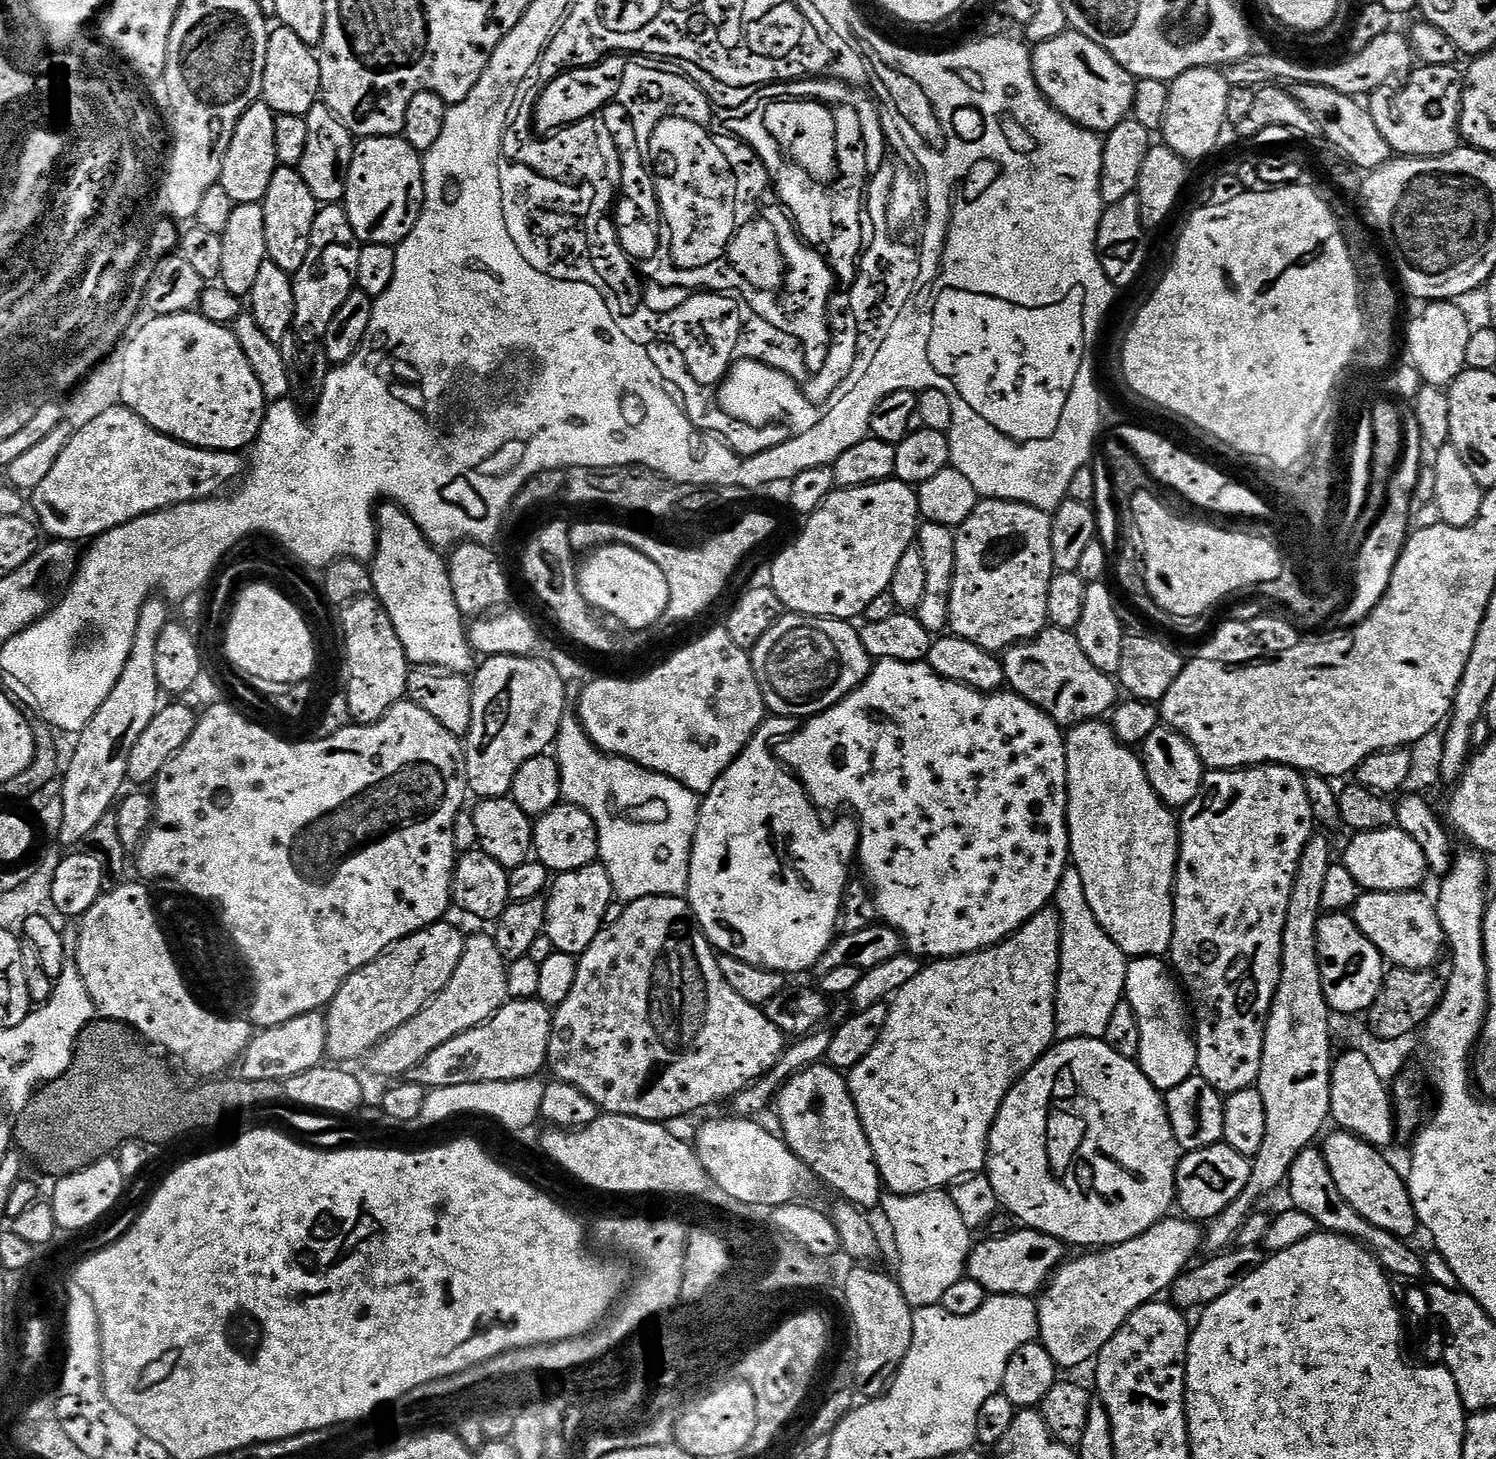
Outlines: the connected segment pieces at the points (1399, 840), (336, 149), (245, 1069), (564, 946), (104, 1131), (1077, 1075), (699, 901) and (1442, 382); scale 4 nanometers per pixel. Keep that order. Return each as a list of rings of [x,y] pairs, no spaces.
[[[1393,826],[1386,830],[1357,832],[1351,838],[1353,840],[1342,856],[1342,862],[1350,874],[1354,874],[1361,889],[1370,892],[1414,892],[1421,887],[1424,876],[1429,875],[1422,846],[1418,846],[1418,842],[1414,842],[1414,838],[1400,828]]]
[[[323,102],[312,107],[306,119],[306,154],[302,154],[302,162],[298,165],[300,177],[306,186],[310,186],[310,194],[314,194],[317,205],[340,204],[346,194],[350,162],[354,158],[357,141],[352,131]]]
[[[307,1012],[290,1022],[282,1022],[282,1026],[274,1026],[273,1028],[257,1031],[253,1035],[252,1041],[246,1046],[244,1055],[238,1061],[239,1075],[250,1082],[270,1082],[271,1080],[283,1082],[311,1068],[321,1067],[322,1061],[326,1056],[327,1025],[327,1019],[320,1012]]]
[[[599,862],[582,866],[582,870],[559,873],[551,881],[546,903],[548,909],[544,931],[550,938],[553,949],[557,953],[565,952],[572,958],[579,957],[580,953],[585,952],[590,946],[590,942],[594,942],[594,938],[604,927],[606,923],[604,915],[607,914],[608,907],[614,904],[610,874]]]
[[[96,1018],[91,1024],[81,1031],[77,1038],[76,1049],[73,1050],[72,1064],[66,1070],[64,1076],[51,1080],[48,1083],[42,1083],[36,1088],[32,1095],[32,1099],[25,1109],[21,1110],[14,1120],[14,1144],[17,1149],[23,1152],[23,1155],[30,1161],[36,1160],[36,1164],[51,1178],[59,1178],[61,1176],[69,1176],[78,1170],[82,1170],[86,1166],[90,1166],[99,1160],[109,1159],[113,1154],[120,1151],[124,1144],[132,1141],[143,1141],[145,1145],[164,1144],[167,1140],[176,1140],[179,1136],[199,1133],[200,1130],[196,1124],[205,1124],[207,1129],[216,1126],[216,1116],[220,1116],[220,1112],[216,1112],[216,1088],[202,1088],[204,1092],[192,1092],[187,1087],[188,1096],[184,1096],[184,1088],[181,1092],[172,1092],[172,1079],[177,1076],[173,1069],[168,1069],[147,1043],[142,1042],[141,1037],[133,1032],[127,1024],[123,1024],[120,1020],[110,1020],[107,1018]]]
[[[1103,1038],[1060,1040],[1053,1043],[1043,1058],[1006,1094],[988,1135],[986,1174],[990,1178],[990,1186],[994,1186],[994,1194],[1000,1200],[1000,1208],[1009,1217],[1017,1216],[1023,1227],[1050,1234],[1068,1246],[1077,1244],[1080,1250],[1103,1250],[1114,1244],[1130,1242],[1130,1238],[1138,1238],[1138,1234],[1146,1234],[1150,1226],[1154,1226],[1171,1213],[1168,1211],[1176,1204],[1176,1171],[1181,1155],[1178,1142],[1174,1138],[1174,1130],[1170,1130],[1170,1118],[1164,1105],[1164,1096],[1160,1089],[1153,1086],[1150,1078],[1146,1078],[1136,1060],[1122,1058],[1122,1054],[1114,1054],[1114,1050],[1110,1050]]]
[[[769,715],[761,724],[760,729],[752,735],[752,740],[740,752],[740,757],[727,768],[714,782],[714,786],[703,797],[700,806],[700,816],[696,819],[696,837],[692,840],[692,857],[688,863],[688,890],[686,899],[692,908],[692,914],[700,926],[701,932],[708,939],[717,953],[725,956],[733,956],[742,962],[750,962],[750,966],[759,968],[769,968],[775,972],[791,974],[791,972],[804,972],[815,969],[816,964],[826,954],[833,940],[838,935],[838,925],[840,922],[840,913],[844,907],[844,891],[850,879],[848,871],[854,868],[854,861],[858,856],[860,847],[860,830],[855,819],[836,820],[827,828],[820,821],[821,813],[814,807],[812,800],[808,796],[808,791],[803,788],[780,763],[777,753],[768,749],[768,743],[779,741],[781,738],[787,738],[796,731],[797,721],[790,716]]]
[[[1432,302],[1424,308],[1408,324],[1408,356],[1410,364],[1416,368],[1424,384],[1432,384],[1435,388],[1447,389],[1466,371],[1466,346],[1470,343],[1473,325],[1468,325],[1468,316],[1456,302]]]

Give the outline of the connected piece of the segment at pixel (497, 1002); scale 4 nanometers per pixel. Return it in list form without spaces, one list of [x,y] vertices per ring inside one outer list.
[[[469,935],[464,941],[462,958],[458,962],[458,970],[454,970],[454,978],[446,982],[444,989],[429,1000],[417,1016],[398,1026],[398,1030],[394,1030],[368,1053],[366,1063],[369,1070],[376,1076],[407,1077],[408,1072],[414,1070],[418,1062],[434,1054],[442,1042],[450,1042],[450,1038],[486,1023],[510,999],[506,990],[507,969],[508,964],[502,954],[498,954],[498,946],[491,935]]]

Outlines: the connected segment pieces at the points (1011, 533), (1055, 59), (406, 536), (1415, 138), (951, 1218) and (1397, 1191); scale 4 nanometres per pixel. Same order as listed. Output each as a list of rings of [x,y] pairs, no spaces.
[[[981,499],[974,514],[970,514],[970,518],[966,518],[966,522],[955,529],[956,569],[948,607],[951,635],[974,642],[974,646],[980,646],[987,652],[1000,654],[1023,644],[1025,640],[1033,640],[1049,627],[1046,598],[1054,575],[1054,554],[1050,554],[1051,529],[1051,515],[1040,508],[1016,504],[1012,500]]]
[[[1071,30],[1031,49],[1032,73],[1040,93],[1068,120],[1097,134],[1114,130],[1131,113],[1137,81],[1102,46]]]
[[[391,502],[381,503],[374,515],[377,533],[376,555],[370,561],[372,590],[386,614],[390,614],[390,622],[394,622],[394,634],[398,634],[398,642],[402,642],[402,650],[409,665],[442,672],[471,673],[474,668],[472,643],[468,640],[466,618],[458,610],[458,602],[454,602],[454,586],[450,586],[445,557],[425,538],[420,527],[398,505]]]
[[[1420,66],[1403,81],[1401,92],[1392,96],[1391,87],[1380,88],[1370,97],[1370,111],[1382,138],[1390,142],[1393,153],[1404,158],[1441,156],[1452,152],[1461,143],[1460,107],[1464,78],[1459,67]]]
[[[947,1189],[923,1191],[922,1194],[904,1196],[886,1192],[881,1195],[878,1206],[880,1210],[883,1210],[892,1230],[899,1262],[896,1277],[908,1304],[914,1310],[937,1307],[947,1290],[965,1277],[968,1256],[974,1247],[973,1233],[963,1221],[951,1193]]]
[[[1332,1130],[1323,1137],[1322,1151],[1326,1158],[1326,1166],[1330,1174],[1334,1177],[1334,1186],[1350,1206],[1366,1222],[1386,1230],[1392,1236],[1401,1238],[1412,1238],[1415,1232],[1418,1232],[1418,1221],[1414,1202],[1410,1202],[1408,1185],[1405,1177],[1395,1168],[1388,1164],[1388,1160],[1383,1151],[1379,1148],[1373,1148],[1371,1144],[1360,1140],[1357,1136],[1343,1130]]]

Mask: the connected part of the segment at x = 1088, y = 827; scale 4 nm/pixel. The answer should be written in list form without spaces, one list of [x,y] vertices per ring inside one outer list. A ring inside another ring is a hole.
[[[1103,719],[1067,729],[1068,851],[1082,874],[1094,918],[1125,956],[1163,957],[1172,947],[1176,863],[1180,857],[1178,816],[1154,794],[1144,761],[1121,742]]]

